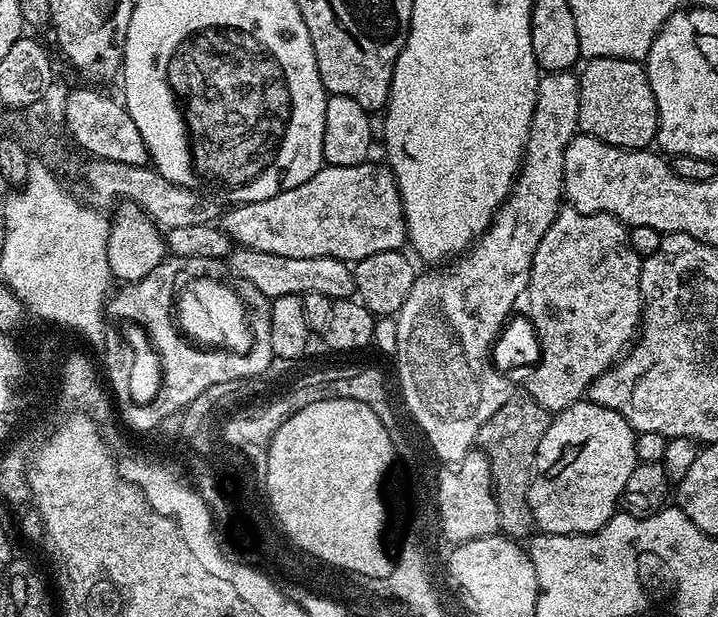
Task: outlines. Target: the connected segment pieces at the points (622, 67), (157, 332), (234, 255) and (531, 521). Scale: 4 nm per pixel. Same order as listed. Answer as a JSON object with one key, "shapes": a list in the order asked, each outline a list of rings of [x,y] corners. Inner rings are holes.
{"shapes":[[[[594,58],[579,69],[578,79],[578,128],[583,135],[598,138],[610,146],[633,150],[647,149],[655,141],[660,119],[654,90],[650,90],[648,74],[641,61]]],[[[159,264],[141,280],[125,283],[117,295],[109,299],[108,312],[116,318],[140,326],[149,337],[155,351],[159,353],[162,370],[161,386],[157,396],[184,396],[184,392],[192,392],[194,399],[198,398],[196,392],[202,394],[200,389],[200,376],[188,376],[188,364],[192,364],[192,352],[188,352],[186,338],[171,330],[174,323],[174,307],[176,304],[176,288],[178,277],[174,274],[162,273]]],[[[237,247],[226,260],[229,271],[237,276],[237,281],[255,285],[266,296],[294,294],[326,294],[334,300],[347,300],[355,293],[352,268],[338,258],[315,256],[314,258],[282,258],[282,254],[266,254],[258,250]]],[[[527,394],[513,395],[478,430],[476,435],[476,444],[479,451],[483,452],[484,457],[490,462],[490,474],[492,475],[492,493],[496,495],[498,502],[498,522],[500,523],[500,532],[507,536],[509,540],[524,542],[533,535],[536,528],[536,519],[528,505],[528,495],[530,494],[530,482],[536,471],[536,451],[542,442],[542,434],[546,434],[550,423],[550,413],[538,402],[534,402],[532,397]]]]}

